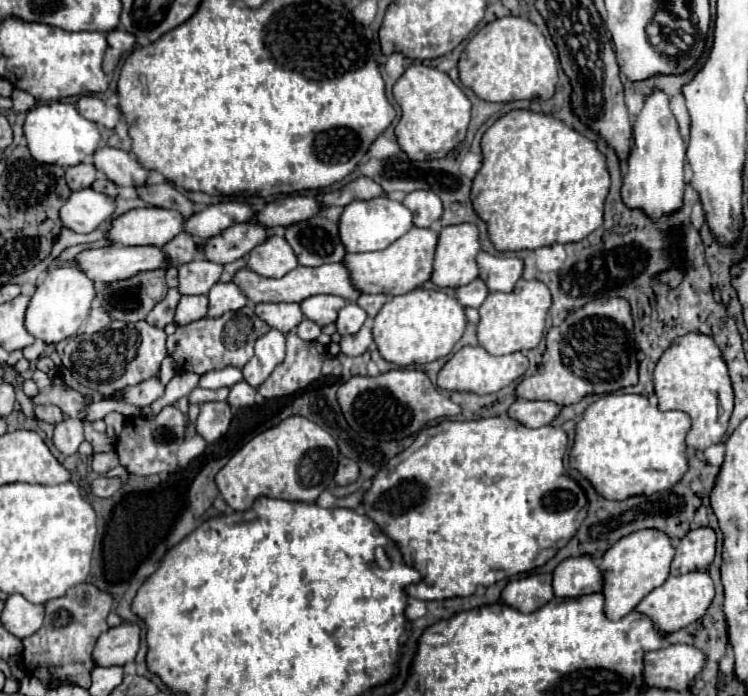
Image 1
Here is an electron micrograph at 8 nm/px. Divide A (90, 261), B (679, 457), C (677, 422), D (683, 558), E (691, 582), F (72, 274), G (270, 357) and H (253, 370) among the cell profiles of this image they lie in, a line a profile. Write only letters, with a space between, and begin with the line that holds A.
A
B C
D
E
F
G H

